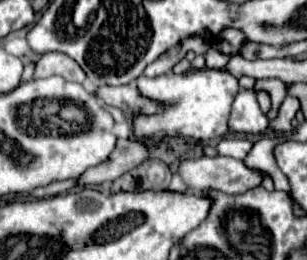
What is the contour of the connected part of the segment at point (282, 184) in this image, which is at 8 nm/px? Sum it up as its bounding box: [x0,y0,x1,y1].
[245,138,291,196]

